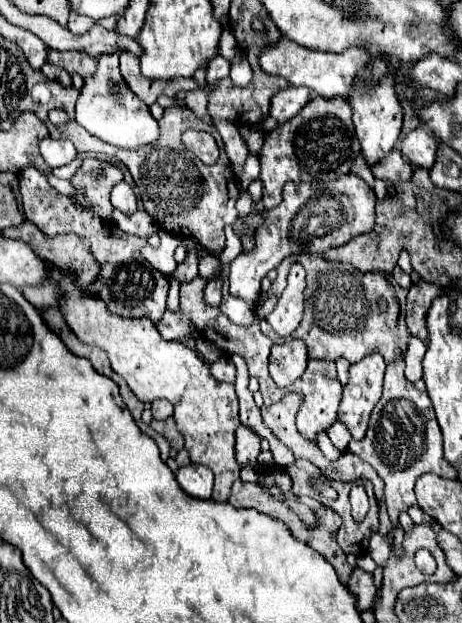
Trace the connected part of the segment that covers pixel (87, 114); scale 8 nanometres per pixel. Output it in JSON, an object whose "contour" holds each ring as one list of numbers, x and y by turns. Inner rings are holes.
{"contour":[[102,55,98,59,96,75,84,81,76,103,76,121,98,139,122,149,138,149,142,145,150,145,160,135,158,121,150,115,148,105,142,103,122,79,118,55]]}

